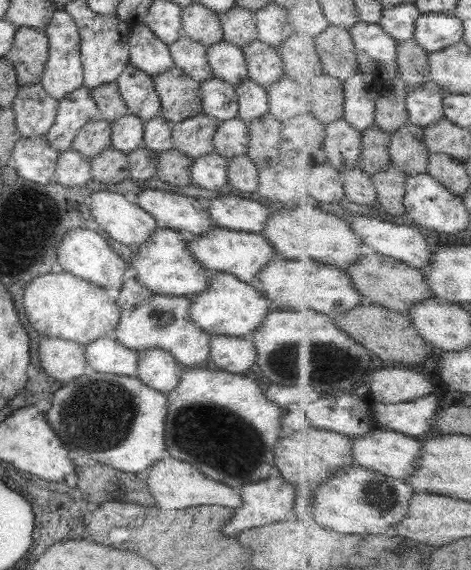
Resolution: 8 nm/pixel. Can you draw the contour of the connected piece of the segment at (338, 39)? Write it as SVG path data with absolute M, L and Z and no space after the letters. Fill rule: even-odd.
M329 25L315 43L327 76L345 82L360 71L357 47L348 29Z

